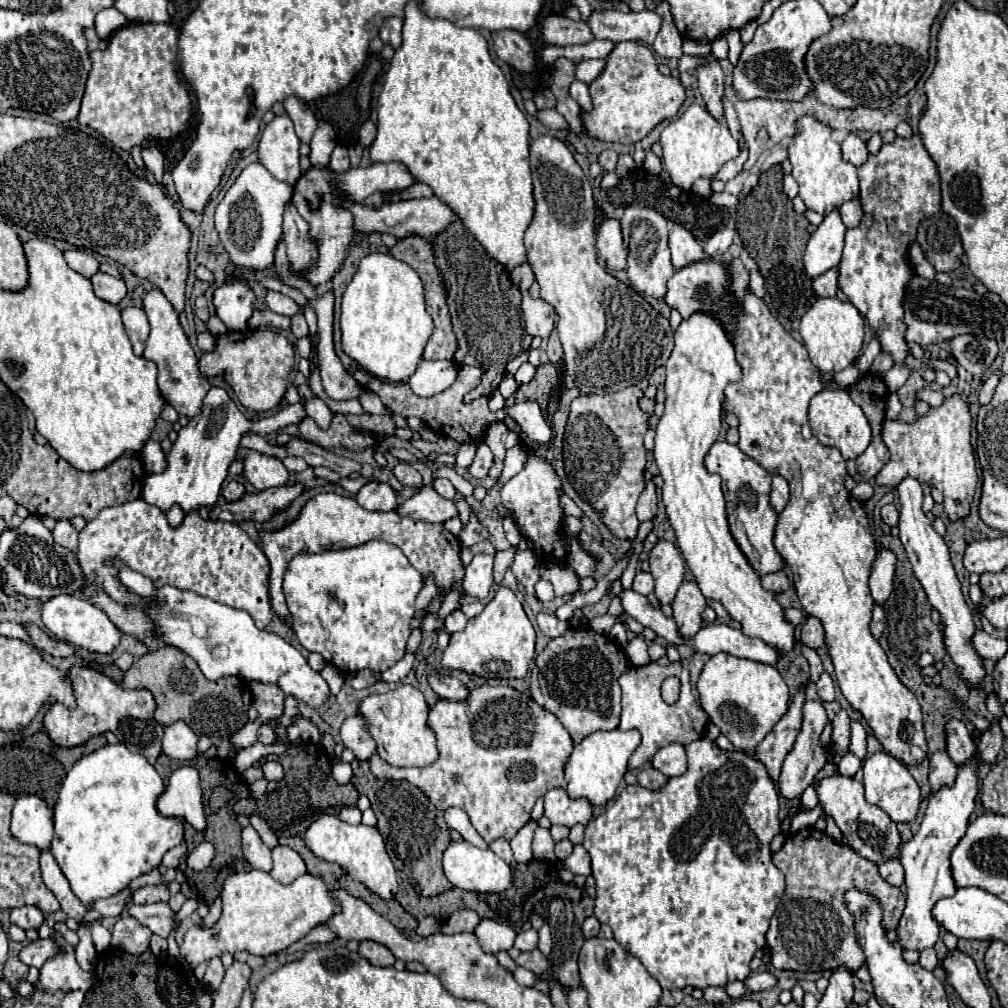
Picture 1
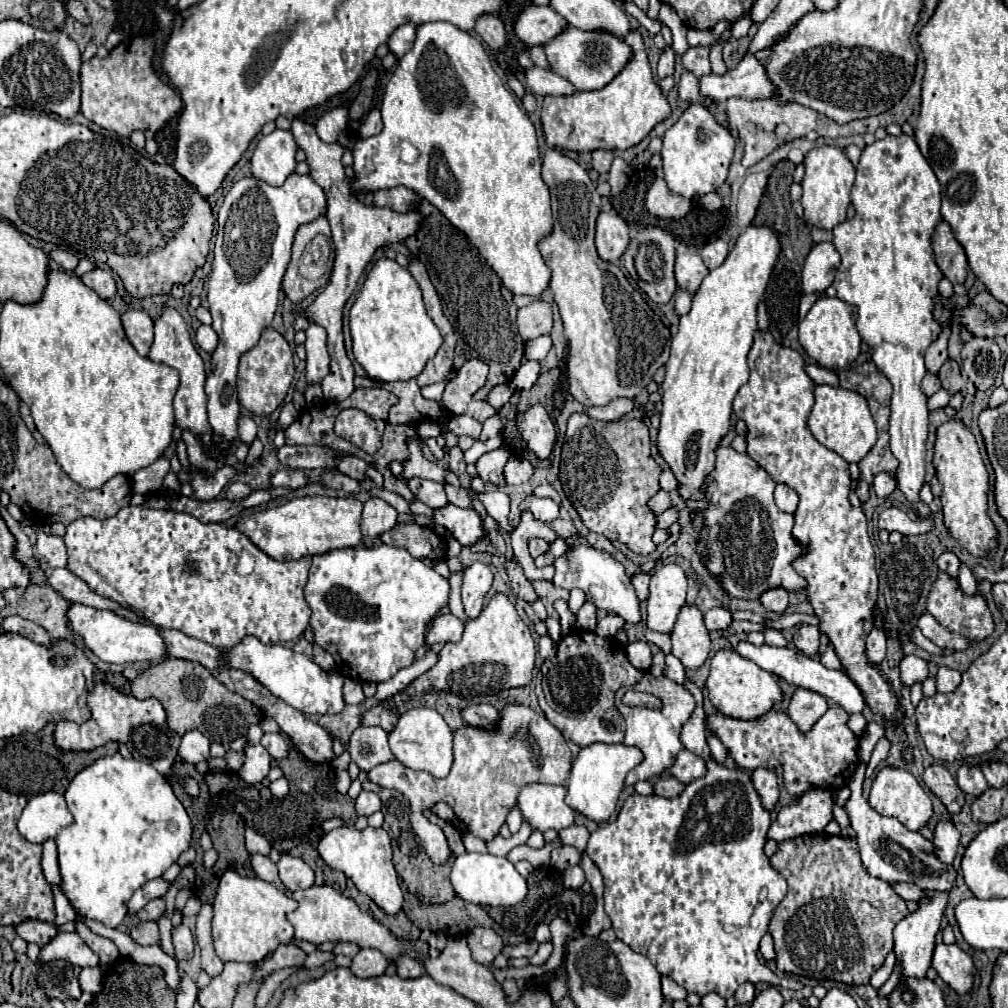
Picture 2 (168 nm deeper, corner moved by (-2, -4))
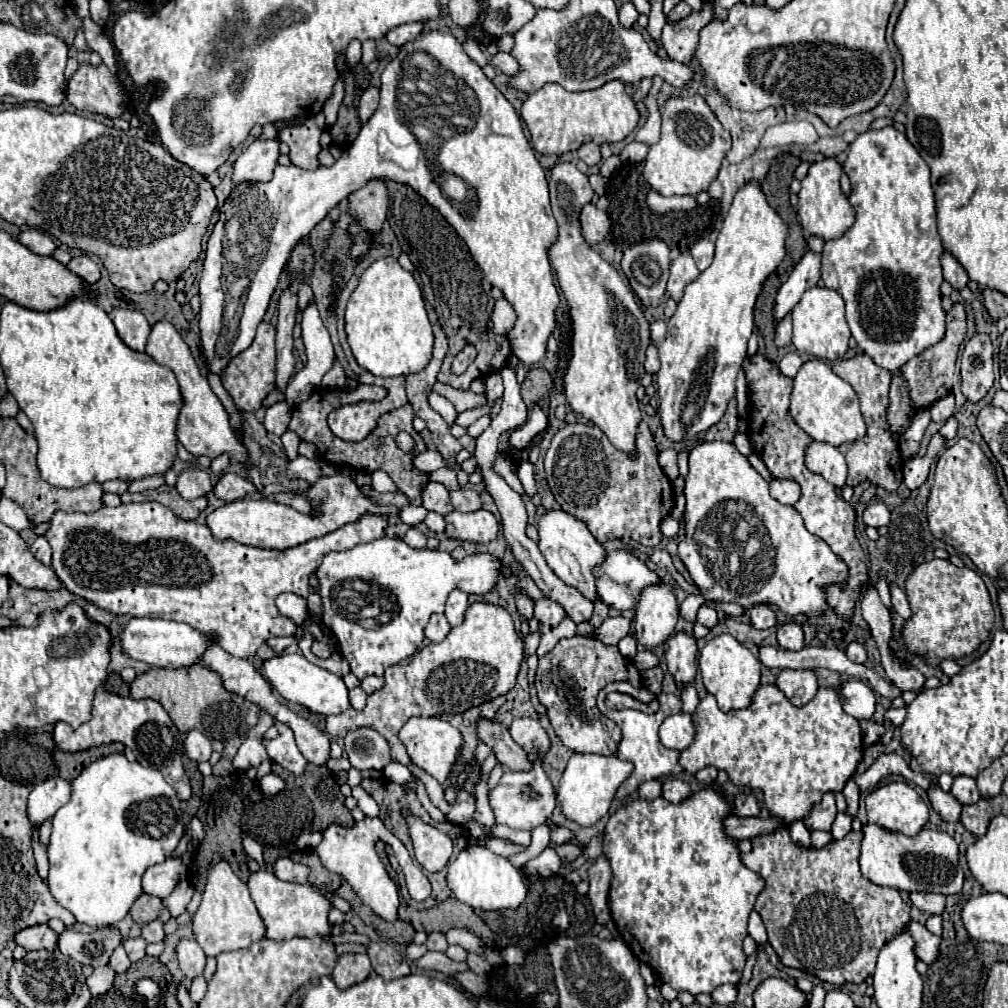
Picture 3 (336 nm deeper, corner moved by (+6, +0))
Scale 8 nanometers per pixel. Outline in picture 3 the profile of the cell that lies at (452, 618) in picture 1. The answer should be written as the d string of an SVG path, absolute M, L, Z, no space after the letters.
M433 614L429 618L429 624L425 626L425 638L429 638L431 642L441 642L447 638L451 626L445 620L445 614Z

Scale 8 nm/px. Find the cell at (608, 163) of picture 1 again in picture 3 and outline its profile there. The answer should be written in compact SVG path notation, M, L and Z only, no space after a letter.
M593 142L583 144L583 146L577 150L577 154L579 154L579 158L581 158L587 166L597 166L597 164L601 162L601 150L599 150L599 146L593 144Z

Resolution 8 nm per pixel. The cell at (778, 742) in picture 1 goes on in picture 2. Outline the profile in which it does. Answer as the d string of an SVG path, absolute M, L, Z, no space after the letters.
M757 768L751 774L753 786L761 798L761 804L765 810L773 812L777 800L779 800L779 786L777 786L777 774L775 770L767 770L767 768Z

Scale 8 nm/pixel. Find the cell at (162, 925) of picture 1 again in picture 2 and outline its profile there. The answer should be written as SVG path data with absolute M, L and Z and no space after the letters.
M179 926L173 930L173 948L175 948L175 958L177 960L191 960L193 958L193 936L187 926Z

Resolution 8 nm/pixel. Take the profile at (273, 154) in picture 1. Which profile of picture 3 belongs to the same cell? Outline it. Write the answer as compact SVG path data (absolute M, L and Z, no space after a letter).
M257 138L251 142L235 162L233 184L239 182L269 182L273 178L273 168L279 158L279 140Z

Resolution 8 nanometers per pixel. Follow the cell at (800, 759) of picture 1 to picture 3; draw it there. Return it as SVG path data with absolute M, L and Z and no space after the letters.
M783 670L777 678L777 688L791 700L793 706L801 708L817 694L817 678L813 670Z

